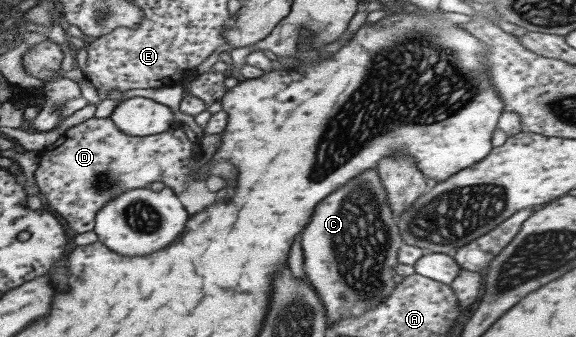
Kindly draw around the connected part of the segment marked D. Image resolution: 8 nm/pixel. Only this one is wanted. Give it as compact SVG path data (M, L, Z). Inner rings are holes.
M91 117L68 128L55 139L55 142L38 152L33 180L49 207L65 220L65 224L73 232L81 234L81 232L93 230L94 216L102 206L107 204L107 200L133 188L148 187L151 182L162 182L177 195L193 180L198 180L196 178L198 170L200 167L193 158L193 143L185 137L185 132L180 126L172 126L159 134L134 137L123 134L107 117Z

